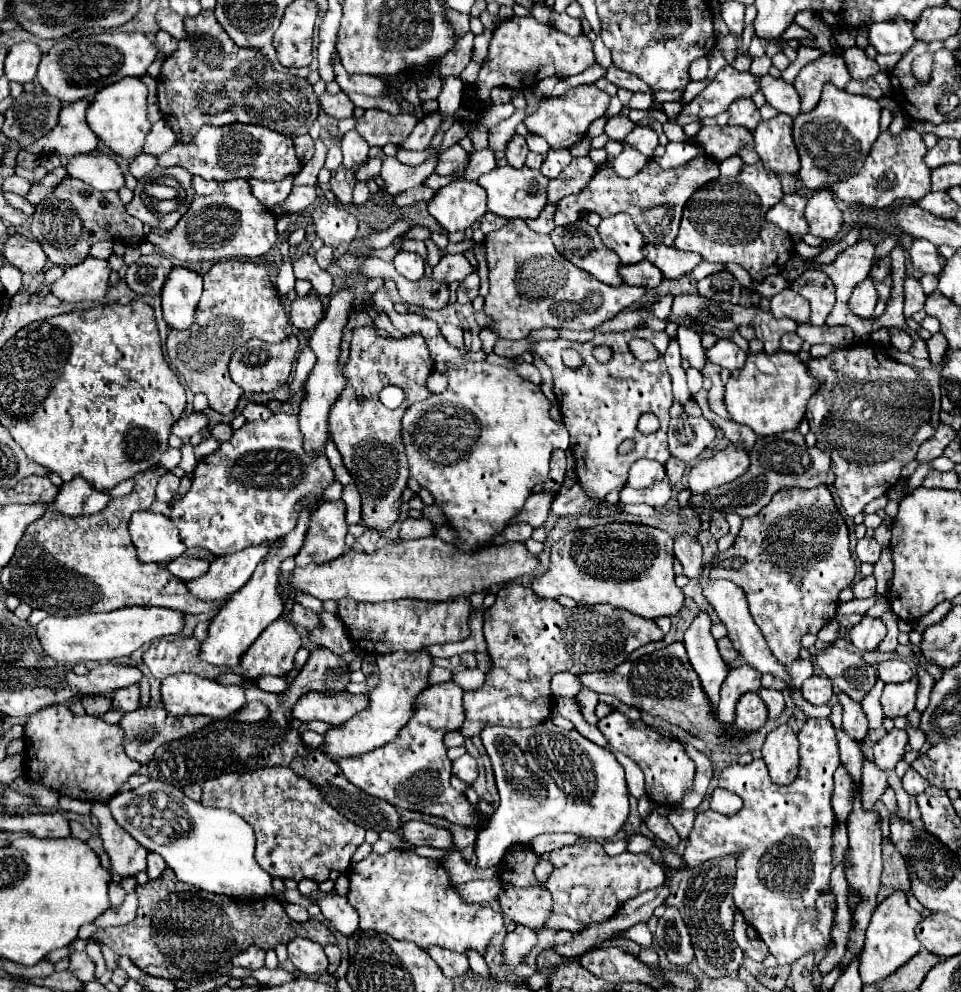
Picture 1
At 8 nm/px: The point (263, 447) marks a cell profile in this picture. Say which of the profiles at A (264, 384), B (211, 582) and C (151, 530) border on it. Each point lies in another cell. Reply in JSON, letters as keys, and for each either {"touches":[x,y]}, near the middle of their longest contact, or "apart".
{"A":"apart","B":{"touches":[242,549]},"C":{"touches":[178,532]}}

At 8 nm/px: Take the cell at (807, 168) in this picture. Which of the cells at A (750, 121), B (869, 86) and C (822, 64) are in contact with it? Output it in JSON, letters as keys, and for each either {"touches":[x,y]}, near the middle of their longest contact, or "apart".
{"A":"apart","B":{"touches":[860,94]},"C":{"touches":[821,94]}}

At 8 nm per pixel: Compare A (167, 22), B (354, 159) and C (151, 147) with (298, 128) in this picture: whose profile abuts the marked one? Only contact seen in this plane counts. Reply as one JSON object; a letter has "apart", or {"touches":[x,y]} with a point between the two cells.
{"A":{"touches":[184,30]},"B":"apart","C":{"touches":[170,128]}}

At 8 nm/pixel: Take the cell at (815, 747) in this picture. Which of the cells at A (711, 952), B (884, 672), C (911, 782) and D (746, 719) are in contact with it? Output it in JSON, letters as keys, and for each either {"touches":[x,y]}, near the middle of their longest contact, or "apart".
{"A":{"touches":[734,877]},"B":"apart","C":"apart","D":"apart"}

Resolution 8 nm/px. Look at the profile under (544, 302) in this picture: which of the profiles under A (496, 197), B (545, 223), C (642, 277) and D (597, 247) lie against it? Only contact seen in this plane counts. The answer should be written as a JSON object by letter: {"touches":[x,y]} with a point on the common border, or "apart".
{"A":{"touches":[517,217]},"B":{"touches":[534,230]},"C":{"touches":[635,285]},"D":{"touches":[578,266]}}

